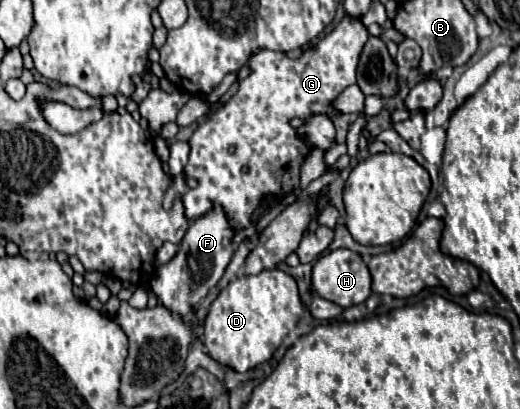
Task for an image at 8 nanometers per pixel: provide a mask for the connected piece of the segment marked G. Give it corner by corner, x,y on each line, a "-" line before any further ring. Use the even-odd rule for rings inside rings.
344,17
324,39
320,39
314,47
308,47
298,59
290,59
286,53
270,51
270,49
258,49
250,55
248,67
252,73
240,81
238,91
232,95
232,99
218,111
210,113
206,117
206,123
200,123
198,129
190,137
190,159
184,167
186,177
196,179
198,185
194,189
188,189
182,195
184,203
184,215
186,219
194,221
214,207
222,207
228,225
234,231
248,229
254,217
254,211
262,205
264,199
274,197
282,199
298,189
300,185
300,169
304,159
310,155
312,147
306,139
300,137
300,133
290,125
290,119
308,119
312,115
340,115
338,109
334,109
336,97
350,85
356,83
356,67
362,53
362,47
368,39
368,31
362,25
362,21
350,21
350,17
-
234,145
236,151
230,153
228,147

